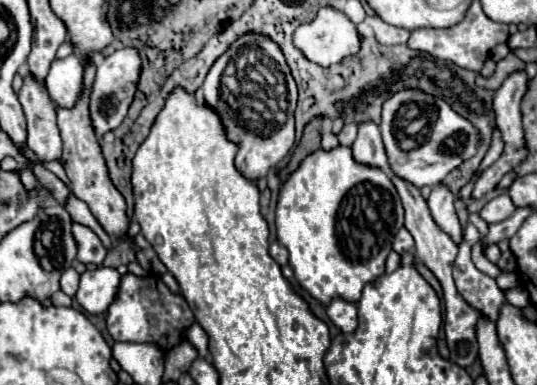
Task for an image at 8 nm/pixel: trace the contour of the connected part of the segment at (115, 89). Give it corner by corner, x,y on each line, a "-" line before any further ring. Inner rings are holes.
131,48
117,50
107,58
97,58
97,76
95,76
95,82
91,88
91,102
89,102
91,124
95,128
97,138
101,138
105,132
121,126
123,118
127,116
127,108
133,102
133,94
135,94
137,80
139,80
139,68
141,68
139,52
131,50

